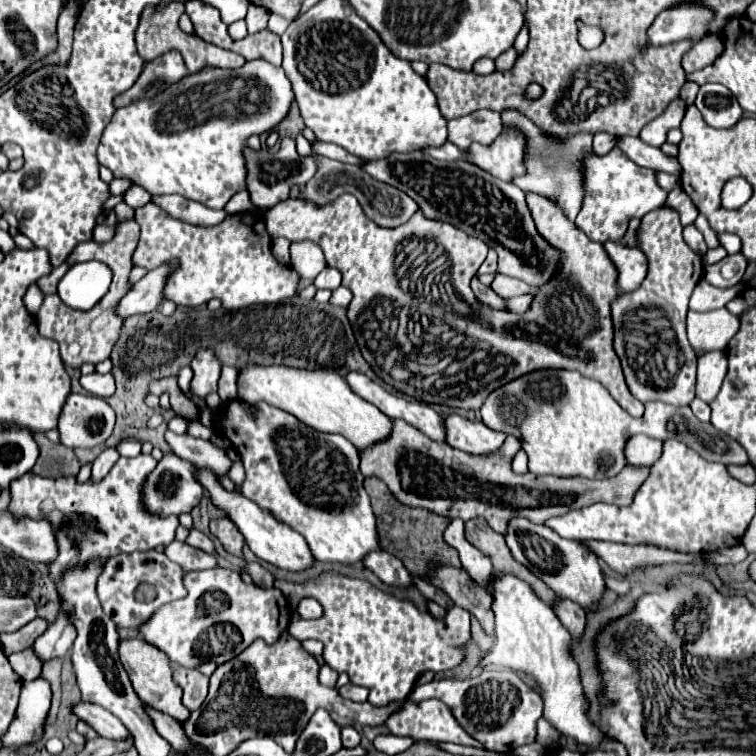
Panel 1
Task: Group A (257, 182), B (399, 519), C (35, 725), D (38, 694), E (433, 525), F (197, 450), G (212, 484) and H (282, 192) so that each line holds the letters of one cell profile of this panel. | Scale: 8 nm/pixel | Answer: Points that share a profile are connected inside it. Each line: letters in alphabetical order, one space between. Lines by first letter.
A H
B E
C D
F
G

